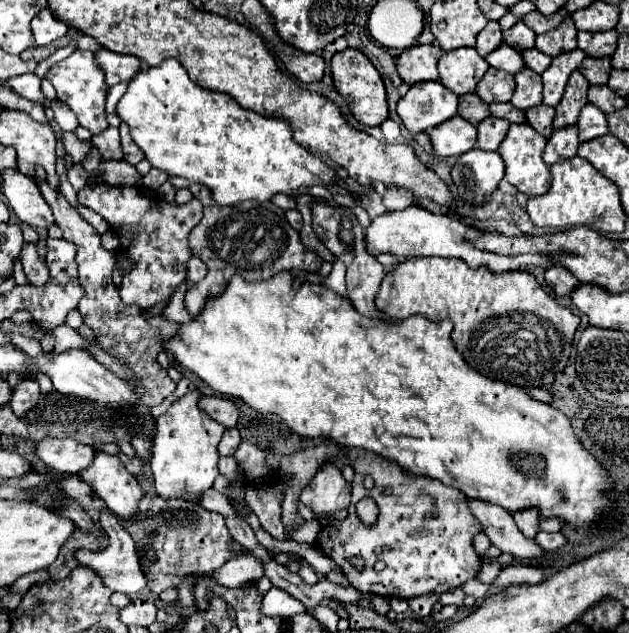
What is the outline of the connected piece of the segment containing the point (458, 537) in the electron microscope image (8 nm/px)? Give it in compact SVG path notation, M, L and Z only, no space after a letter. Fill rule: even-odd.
M349 449L347 457L355 469L351 505L347 507L349 515L343 521L337 521L333 531L331 525L325 525L317 535L315 547L343 569L345 577L357 591L411 599L425 593L441 595L477 577L481 557L475 553L471 541L475 533L481 531L481 525L469 511L467 497L463 493L457 493L457 489L449 489L447 485L439 485L439 481L429 481L429 477L409 477L409 473L401 473L393 461L385 461L375 453L365 453L365 449ZM365 475L373 475L373 489L363 487ZM363 497L373 497L379 505L381 513L373 527L365 527L355 515L355 505ZM377 545L385 547L385 557L375 555L373 549ZM353 555L365 559L363 571L355 571L351 567L349 559ZM377 559L385 559L385 573L373 569Z

